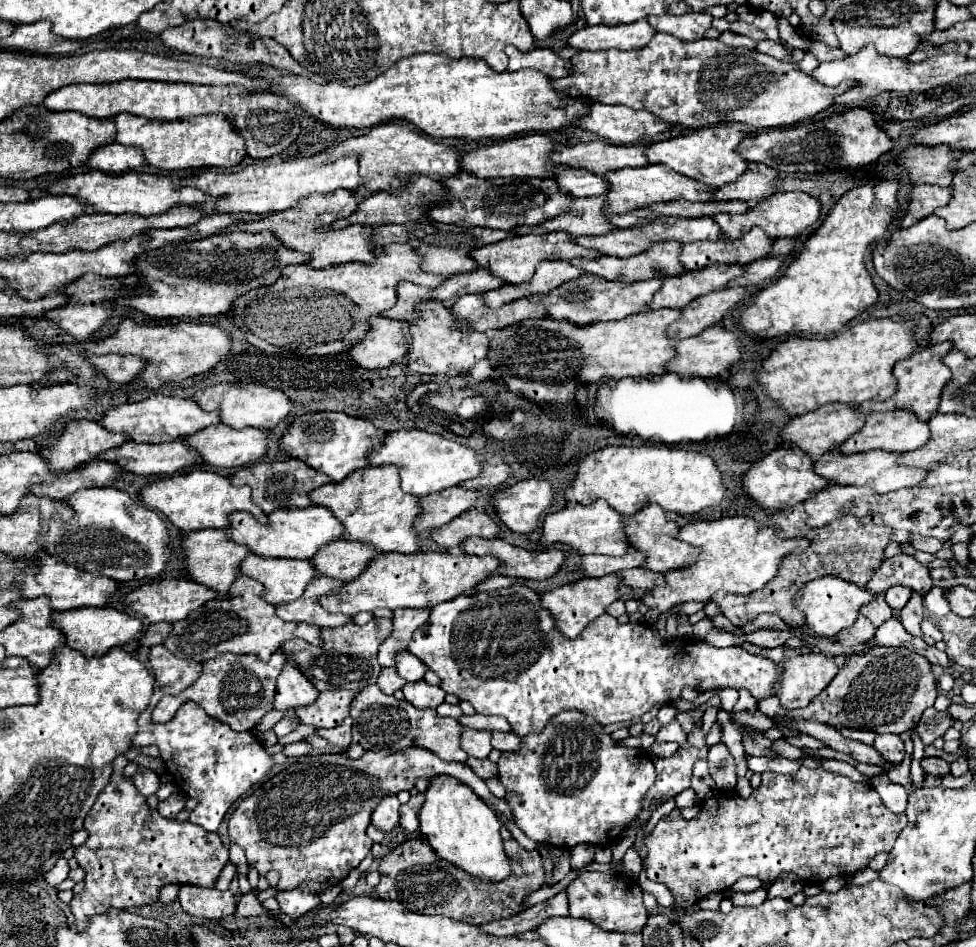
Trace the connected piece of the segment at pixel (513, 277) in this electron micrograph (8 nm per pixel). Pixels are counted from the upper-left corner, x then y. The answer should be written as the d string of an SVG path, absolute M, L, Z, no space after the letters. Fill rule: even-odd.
M550 232L550 234L526 234L526 236L512 236L506 240L500 240L490 246L482 246L478 250L470 252L472 258L478 260L480 266L488 268L492 274L500 276L502 280L510 284L522 284L528 282L534 276L534 270L544 260L572 260L572 258L600 258L598 250L586 250L574 242L574 238L566 232Z

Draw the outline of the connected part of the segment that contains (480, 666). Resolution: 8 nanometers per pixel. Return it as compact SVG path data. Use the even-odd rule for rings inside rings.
M514 584L510 588L492 592L478 592L472 596L458 596L450 602L434 606L428 622L414 632L408 650L438 674L442 680L440 688L444 692L456 694L460 700L470 702L478 714L504 716L510 722L512 732L520 738L532 732L542 732L550 718L562 710L582 710L582 714L592 714L602 726L606 726L638 720L656 704L676 704L686 686L698 692L744 688L756 698L756 702L760 702L764 698L776 696L778 682L782 682L782 670L766 656L750 654L738 646L716 648L702 640L662 640L652 626L644 622L618 624L618 620L610 614L602 614L590 622L578 638L564 638L554 622L554 616L542 608L540 596L524 584Z

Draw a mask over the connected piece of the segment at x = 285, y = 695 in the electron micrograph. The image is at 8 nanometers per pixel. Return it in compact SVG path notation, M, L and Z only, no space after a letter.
M294 660L286 662L282 674L278 676L276 686L276 710L296 708L296 706L308 706L318 698L318 690L310 686L310 680L304 678L304 674L294 666Z

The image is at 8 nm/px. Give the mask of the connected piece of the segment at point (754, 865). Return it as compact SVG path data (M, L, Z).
M804 766L794 774L764 772L762 784L750 798L732 792L716 792L702 802L700 814L692 820L684 820L678 808L664 816L654 830L642 838L646 848L644 870L652 882L662 882L670 888L676 902L674 908L692 908L704 896L726 892L746 876L754 876L768 884L788 872L812 884L822 884L830 876L852 876L864 870L878 852L890 852L904 826L906 814L890 812L874 788L852 782L846 776Z

